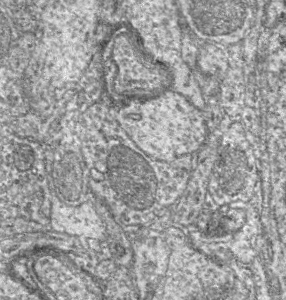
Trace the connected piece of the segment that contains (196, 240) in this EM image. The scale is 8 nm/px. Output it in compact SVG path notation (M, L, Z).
M258 180L253 197L245 204L246 220L243 226L235 232L219 233L204 233L195 227L186 227L185 230L192 246L217 262L239 262L243 265L250 265L256 257L259 257L264 245L261 225L262 205L262 185L261 181Z

